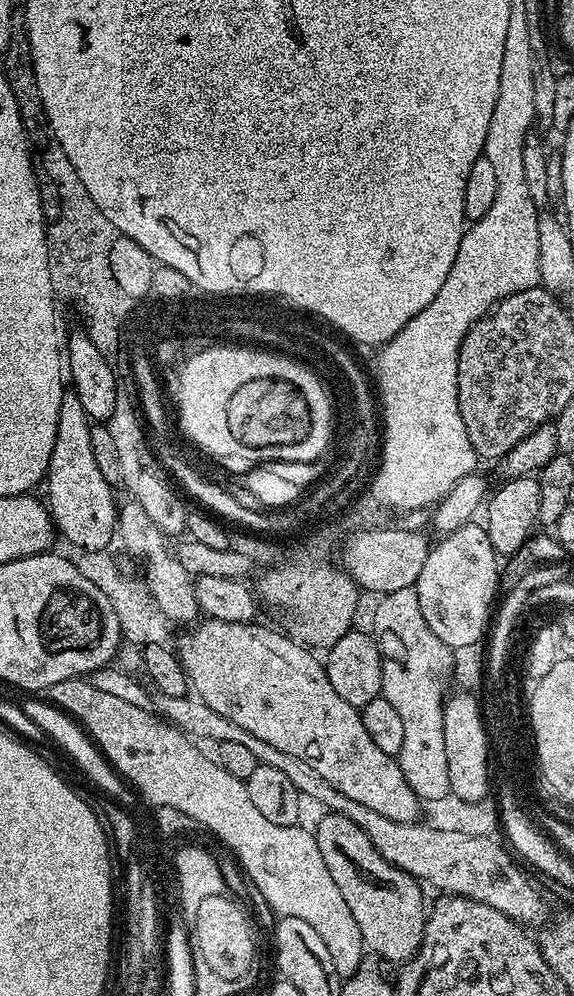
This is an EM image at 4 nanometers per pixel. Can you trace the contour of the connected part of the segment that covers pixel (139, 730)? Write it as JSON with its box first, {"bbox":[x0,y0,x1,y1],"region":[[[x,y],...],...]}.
{"bbox":[46,678,366,978],"region":[[[86,678],[54,682],[46,690],[46,696],[88,733],[108,763],[116,760],[115,771],[128,784],[136,780],[147,795],[161,802],[161,807],[184,804],[184,812],[193,812],[197,819],[205,820],[207,831],[213,832],[236,855],[237,862],[277,917],[302,918],[302,922],[314,926],[318,938],[326,942],[326,950],[330,950],[341,978],[358,970],[366,953],[362,930],[358,930],[350,906],[346,906],[338,885],[330,878],[322,850],[318,850],[316,837],[309,829],[307,832],[304,826],[295,824],[274,826],[250,802],[244,781],[234,778],[211,755],[203,756],[185,733],[155,711],[130,706],[130,702],[115,694],[94,690]]]}

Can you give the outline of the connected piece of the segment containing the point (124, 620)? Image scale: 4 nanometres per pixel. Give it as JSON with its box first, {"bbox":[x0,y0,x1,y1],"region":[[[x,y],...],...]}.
{"bbox":[73,551,170,646],"region":[[[81,551],[73,557],[73,564],[78,567],[78,572],[86,578],[88,584],[103,598],[109,600],[115,616],[120,620],[120,628],[126,636],[127,643],[134,646],[145,646],[150,643],[161,643],[170,621],[162,614],[162,608],[146,588],[138,588],[129,576],[116,564],[114,557],[109,555],[109,551],[86,552]]]}

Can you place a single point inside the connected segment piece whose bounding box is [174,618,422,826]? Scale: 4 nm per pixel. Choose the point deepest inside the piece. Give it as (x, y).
(275, 688)

